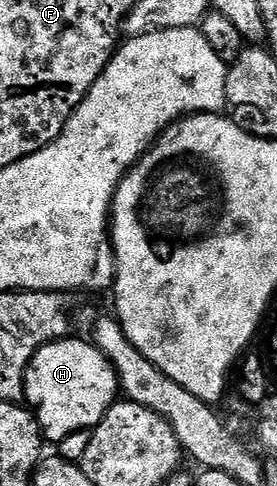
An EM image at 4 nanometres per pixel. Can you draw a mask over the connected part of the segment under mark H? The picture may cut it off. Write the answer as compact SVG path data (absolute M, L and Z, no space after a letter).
M69 335L62 341L43 345L28 365L24 376L24 401L36 414L45 442L58 443L66 435L96 428L96 424L115 405L121 392L116 369L95 343L75 341Z

